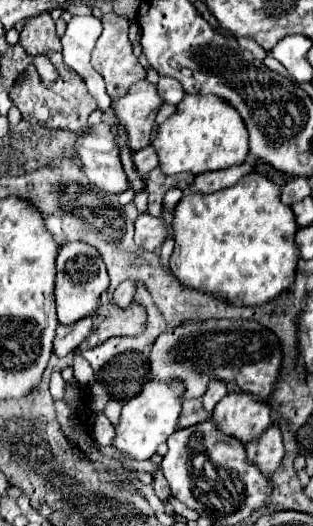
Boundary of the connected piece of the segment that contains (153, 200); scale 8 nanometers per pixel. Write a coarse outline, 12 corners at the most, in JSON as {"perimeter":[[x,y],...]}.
{"perimeter":[[158,168],[146,176],[148,212],[158,216],[170,188],[184,190],[194,176],[162,176]]}

